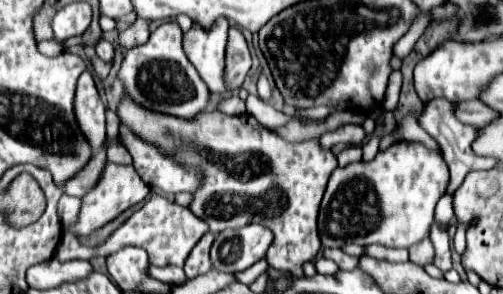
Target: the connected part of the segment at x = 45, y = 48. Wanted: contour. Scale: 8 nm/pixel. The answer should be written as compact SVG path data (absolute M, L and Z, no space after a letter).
M46 40L46 42L38 42L38 50L40 50L40 54L44 54L44 56L56 56L56 54L60 54L64 48L58 44L58 40Z

